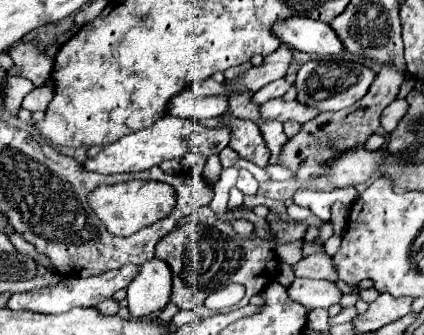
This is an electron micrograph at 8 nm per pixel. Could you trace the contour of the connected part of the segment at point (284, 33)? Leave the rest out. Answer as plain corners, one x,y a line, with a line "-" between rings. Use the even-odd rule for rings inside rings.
304,16
278,20
272,26
272,34
288,48
302,50
308,54
330,56
340,54
344,50
340,40
336,40
336,32
332,32
328,24

